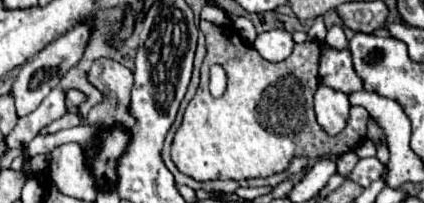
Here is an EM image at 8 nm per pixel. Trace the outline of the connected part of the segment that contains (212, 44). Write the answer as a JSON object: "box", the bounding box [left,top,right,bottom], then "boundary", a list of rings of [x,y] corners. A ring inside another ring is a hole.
{"box":[172,20,368,182],"boundary":[[[206,20],[200,22],[200,28],[206,36],[200,86],[184,112],[182,126],[172,144],[172,160],[182,174],[200,182],[268,178],[284,172],[296,156],[316,160],[332,154],[340,156],[356,150],[366,138],[368,112],[360,106],[350,108],[348,124],[338,136],[328,136],[318,126],[312,98],[318,84],[320,46],[314,40],[296,44],[286,60],[274,64],[264,60],[232,28]],[[212,64],[224,66],[228,74],[228,90],[220,98],[214,98],[208,90],[208,70]]]}

